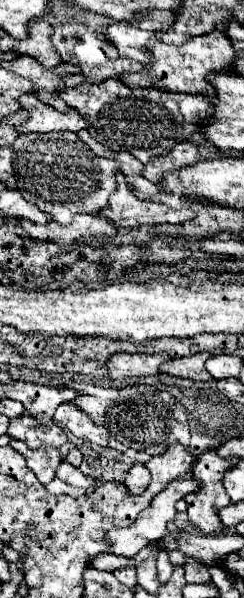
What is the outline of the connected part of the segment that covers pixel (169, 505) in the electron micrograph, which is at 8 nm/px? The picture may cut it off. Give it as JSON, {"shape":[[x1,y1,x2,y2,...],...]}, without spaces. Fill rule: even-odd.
{"shape":[[179,478,179,480,173,480,167,484,165,490,161,490,153,502,137,516,137,520,127,526,127,528,115,528,115,530,109,530,107,532,107,540,113,544,111,552,113,554,119,554,119,556,127,556,127,558,133,558,145,544,149,544,149,540,157,540,161,536,167,534,167,524,175,518,177,510,175,510,175,504,177,500,185,498,187,494,193,494,193,492,199,492,201,490,201,482,197,478]]}

